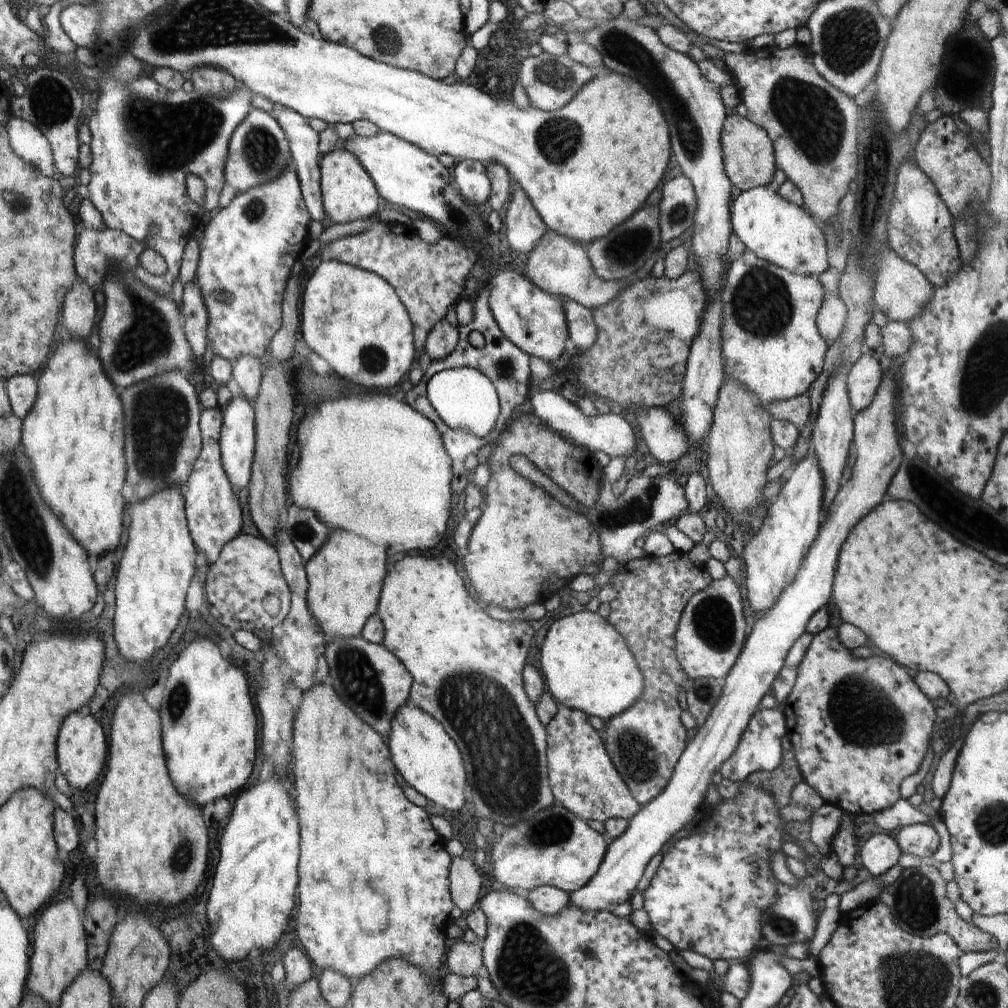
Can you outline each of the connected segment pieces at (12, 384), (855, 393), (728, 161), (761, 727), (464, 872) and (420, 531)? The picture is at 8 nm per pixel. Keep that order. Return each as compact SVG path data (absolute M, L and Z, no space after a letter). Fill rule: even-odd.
M14 375L5 382L12 414L22 422L36 402L38 396L37 379L33 375Z
M862 354L847 372L846 390L849 403L855 412L870 406L883 377L878 357Z
M726 115L721 132L723 163L726 176L738 190L767 187L777 169L773 142L768 133L746 117Z
M776 706L773 709L758 708L742 733L738 748L721 766L723 778L742 784L756 771L774 770L782 760L782 743L786 739L787 728L783 712Z
M466 855L452 857L449 866L450 892L454 904L462 910L464 916L472 909L476 908L474 904L480 901L480 874L478 873L478 864L474 864L470 857Z
M308 363L300 365L299 379L296 379L297 391L302 394L304 402L320 406L308 406L306 416L300 422L301 453L289 478L292 502L300 508L314 510L316 516L332 528L356 532L360 536L366 536L374 544L386 544L388 556L400 552L428 552L428 548L436 546L440 536L446 532L452 504L452 461L440 433L423 414L416 412L405 401L398 401L391 396L362 394L360 398L350 396L336 400L340 398L340 382L336 376L332 370L327 375L320 376ZM306 432L316 432L312 442ZM358 494L362 494L362 500L356 500Z

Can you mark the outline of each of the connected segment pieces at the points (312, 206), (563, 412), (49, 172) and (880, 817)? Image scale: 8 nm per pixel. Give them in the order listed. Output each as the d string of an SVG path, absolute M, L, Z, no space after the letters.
M276 108L276 116L274 118L287 136L294 168L298 174L303 191L303 199L306 201L307 208L311 211L312 220L319 220L325 223L326 214L322 206L320 186L321 172L319 162L321 161L322 154L318 149L318 144L320 144L319 134L310 127L306 118L291 108Z
M530 389L530 404L532 414L541 420L541 423L548 425L551 431L558 435L562 435L566 440L570 439L578 446L586 447L592 453L600 450L604 454L608 454L610 458L630 458L636 452L636 443L632 426L624 419L624 417L608 413L606 415L597 415L593 417L586 416L579 409L577 404L572 404L564 397L551 392L536 392Z
M10 116L7 122L8 136L15 153L29 165L47 177L54 178L54 164L50 141L39 129L23 118Z
M898 799L890 808L885 808L873 814L874 822L884 832L892 832L915 824L927 824L934 827L934 822L928 813L914 808L906 799Z

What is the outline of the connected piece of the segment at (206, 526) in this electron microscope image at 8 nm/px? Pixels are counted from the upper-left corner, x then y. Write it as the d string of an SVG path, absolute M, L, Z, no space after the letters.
M223 408L202 410L200 432L202 432L202 452L193 462L193 471L185 484L182 494L185 500L187 524L196 548L206 557L207 563L213 565L223 548L240 534L242 514L238 496L234 494L230 480L223 468L222 449L219 445L223 423Z

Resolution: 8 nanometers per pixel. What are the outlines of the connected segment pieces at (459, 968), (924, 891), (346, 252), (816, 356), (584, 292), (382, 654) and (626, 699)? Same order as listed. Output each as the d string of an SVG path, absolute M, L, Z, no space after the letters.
M462 939L448 950L447 969L461 977L476 976L483 966L482 942L467 943Z
M926 862L902 869L898 880L888 886L876 901L882 901L889 908L891 920L904 932L921 937L946 933L964 952L994 950L997 947L996 937L980 930L971 921L964 921L956 913L955 903L946 895L946 884L938 869L931 862Z
M378 220L363 234L330 242L324 248L324 255L351 264L352 266L375 272L378 276L383 277L384 280L388 280L388 284L391 284L392 288L396 291L412 321L416 361L424 353L427 336L431 333L435 324L445 319L446 312L450 306L456 306L465 297L463 291L464 282L466 282L466 276L472 270L474 262L476 262L476 252L474 249L450 235L443 235L436 244L430 244L422 240L412 226Z
M746 250L731 260L722 294L726 378L740 383L746 391L752 391L766 410L772 401L788 400L808 393L823 369L824 359L830 357L826 352L830 344L820 334L816 324L824 295L817 277L788 272Z
M547 228L546 232L539 236L536 246L529 252L528 272L524 276L549 295L560 299L570 299L591 309L604 306L622 289L626 290L632 286L632 283L628 284L623 280L600 280L592 268L585 249L585 246L579 242Z
M361 636L328 639L325 657L329 666L328 681L337 697L348 704L360 720L374 726L374 730L386 740L393 714L402 704L409 702L411 672L383 644L366 642Z
M587 610L558 618L550 625L541 648L540 668L555 702L603 721L619 715L641 697L644 679L624 637L601 615Z

